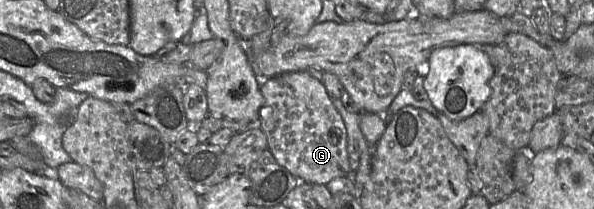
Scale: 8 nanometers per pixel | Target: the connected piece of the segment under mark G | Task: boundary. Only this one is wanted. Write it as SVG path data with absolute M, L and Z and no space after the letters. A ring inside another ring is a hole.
M307 71L280 74L263 80L264 101L258 126L267 138L267 150L300 182L326 185L338 177L352 177L347 150L347 130L322 82Z

